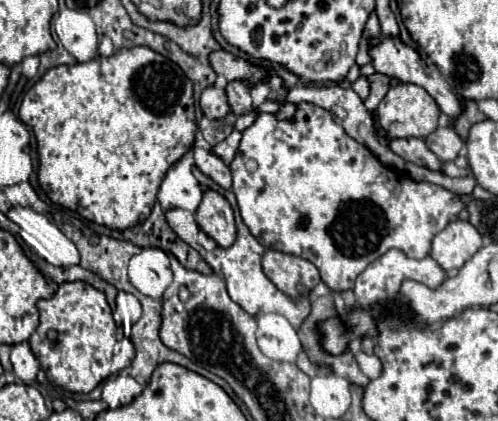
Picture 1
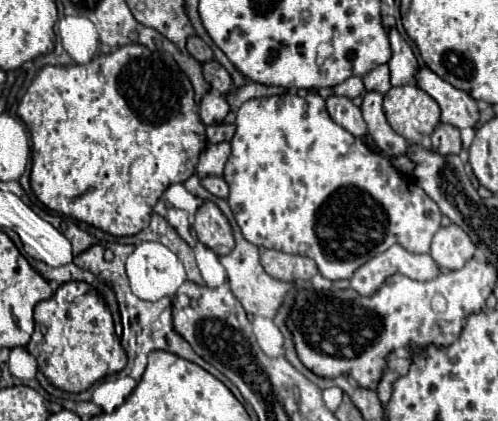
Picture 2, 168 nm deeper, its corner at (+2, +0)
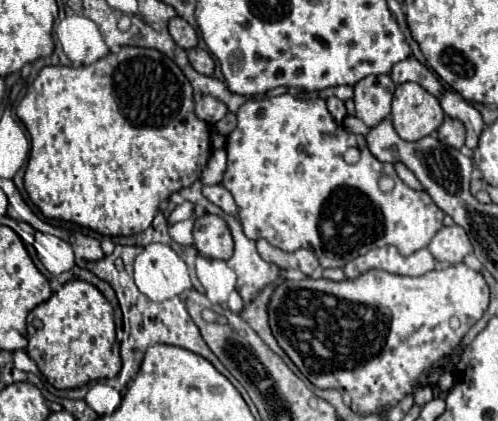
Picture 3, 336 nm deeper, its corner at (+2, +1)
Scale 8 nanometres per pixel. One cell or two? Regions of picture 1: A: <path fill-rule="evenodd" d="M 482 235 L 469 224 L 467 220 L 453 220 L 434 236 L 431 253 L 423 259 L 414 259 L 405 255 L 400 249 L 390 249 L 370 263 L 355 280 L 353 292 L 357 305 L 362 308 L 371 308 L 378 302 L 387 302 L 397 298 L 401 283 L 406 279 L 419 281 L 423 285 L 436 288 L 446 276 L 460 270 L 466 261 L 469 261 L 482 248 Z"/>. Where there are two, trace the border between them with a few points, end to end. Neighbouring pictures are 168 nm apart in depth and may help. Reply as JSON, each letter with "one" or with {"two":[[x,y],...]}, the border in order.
{"A":{"two":[[429,256],[439,265],[449,273]]}}

